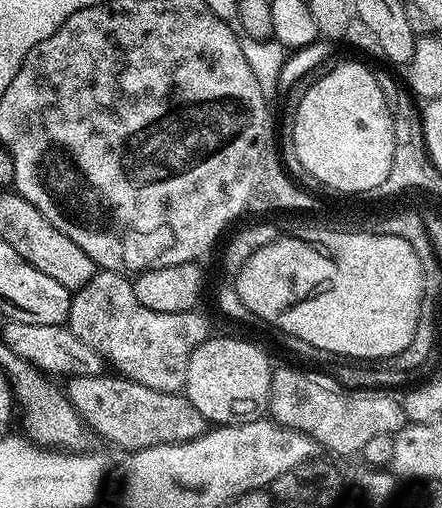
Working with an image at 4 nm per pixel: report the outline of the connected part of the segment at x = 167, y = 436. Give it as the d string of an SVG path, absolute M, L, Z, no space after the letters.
M72 377L65 382L64 392L87 430L95 429L104 440L129 451L194 441L208 429L206 417L182 393L152 391L126 377Z

